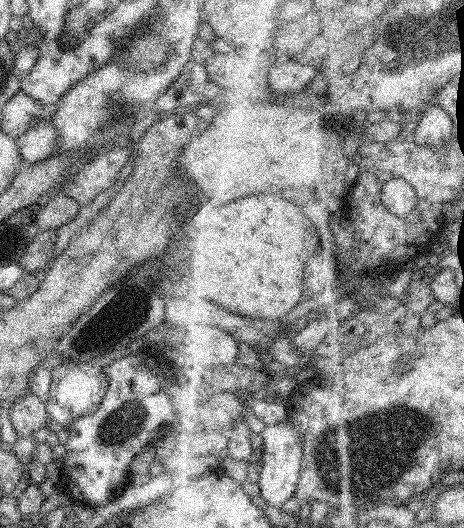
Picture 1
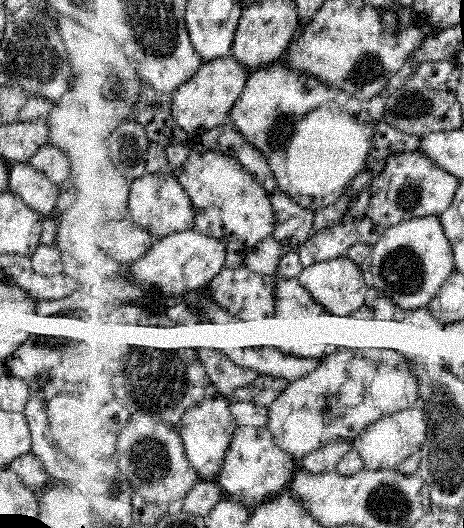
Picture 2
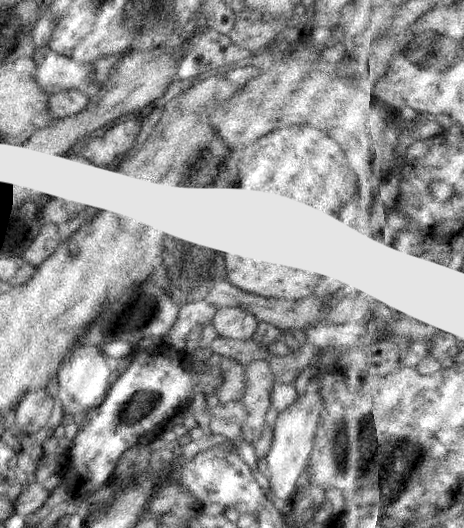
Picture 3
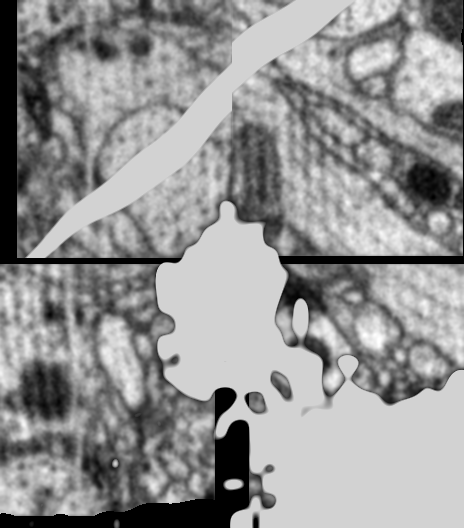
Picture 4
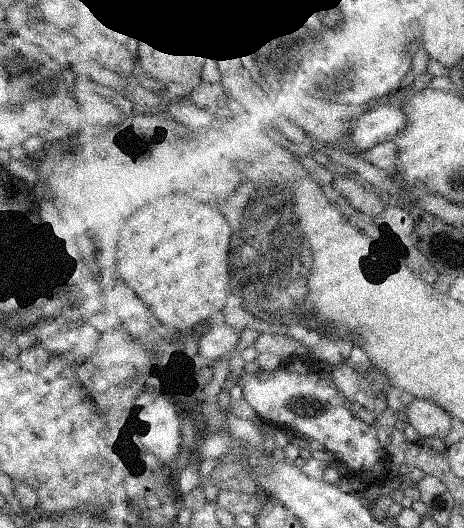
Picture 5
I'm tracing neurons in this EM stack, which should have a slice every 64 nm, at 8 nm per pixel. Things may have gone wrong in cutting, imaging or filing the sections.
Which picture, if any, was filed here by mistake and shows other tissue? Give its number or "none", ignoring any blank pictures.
2

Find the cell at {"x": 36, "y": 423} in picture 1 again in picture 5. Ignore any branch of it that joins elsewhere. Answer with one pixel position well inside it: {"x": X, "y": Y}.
{"x": 426, "y": 417}

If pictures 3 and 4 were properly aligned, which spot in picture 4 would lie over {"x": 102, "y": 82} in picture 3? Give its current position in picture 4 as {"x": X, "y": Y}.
{"x": 346, "y": 62}

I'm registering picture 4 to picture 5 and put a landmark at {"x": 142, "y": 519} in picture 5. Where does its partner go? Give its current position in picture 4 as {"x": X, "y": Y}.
{"x": 102, "y": 449}

